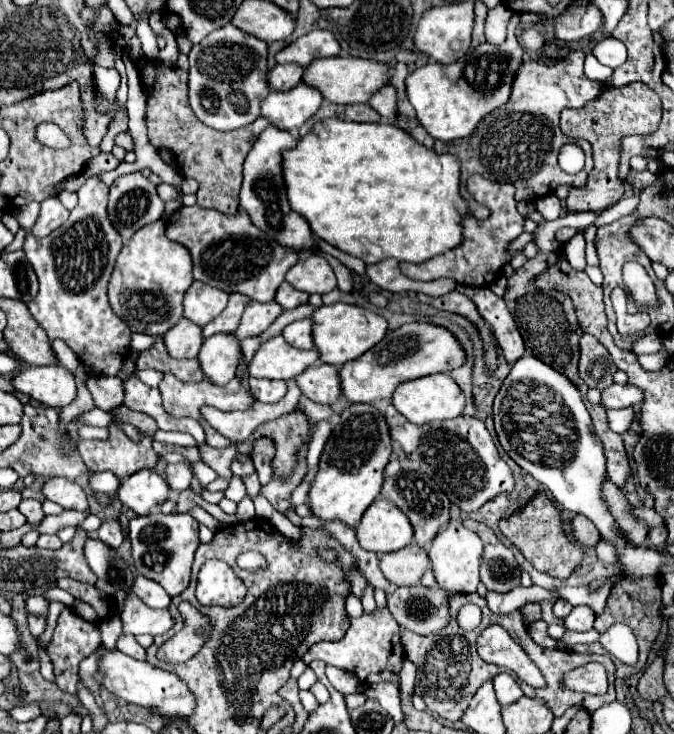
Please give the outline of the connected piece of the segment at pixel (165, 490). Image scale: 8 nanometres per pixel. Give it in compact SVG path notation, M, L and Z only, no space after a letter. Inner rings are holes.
M143 469L123 479L117 489L117 499L137 515L149 515L155 505L169 497L169 485L153 469Z

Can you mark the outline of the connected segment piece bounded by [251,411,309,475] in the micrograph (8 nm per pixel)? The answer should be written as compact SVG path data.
M293 411L293 413L281 415L279 419L275 419L271 423L261 425L253 433L251 441L255 441L257 437L263 437L263 435L271 437L277 445L277 455L273 461L274 475L289 475L295 465L297 449L301 447L303 439L307 437L307 431L309 431L309 425L305 421L305 415L299 411Z

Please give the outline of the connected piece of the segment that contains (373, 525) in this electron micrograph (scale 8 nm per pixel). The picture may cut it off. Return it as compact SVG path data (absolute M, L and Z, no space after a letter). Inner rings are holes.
M383 497L369 505L355 531L359 545L379 555L399 551L413 541L409 519L401 513L401 509L397 509L397 505Z

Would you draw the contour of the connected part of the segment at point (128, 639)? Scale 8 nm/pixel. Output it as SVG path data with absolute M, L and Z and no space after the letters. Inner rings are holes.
M123 633L123 635L119 637L119 641L117 641L117 647L119 647L123 653L129 653L131 657L137 660L146 661L146 649L139 645L133 635L125 635L125 633Z

